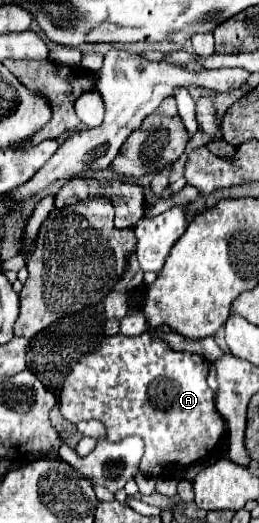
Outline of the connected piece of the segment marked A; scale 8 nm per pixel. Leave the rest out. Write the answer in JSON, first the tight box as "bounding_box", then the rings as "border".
{"bounding_box":[59,333,225,477],"border":[[[117,333],[105,337],[97,351],[85,355],[73,367],[63,383],[59,407],[63,417],[71,423],[99,419],[107,429],[109,441],[121,441],[121,435],[139,435],[145,441],[145,453],[139,461],[139,471],[157,477],[203,459],[223,437],[225,421],[215,407],[215,393],[205,381],[207,371],[209,363],[201,355],[173,351],[163,339],[157,339],[149,333],[137,337]]]}

